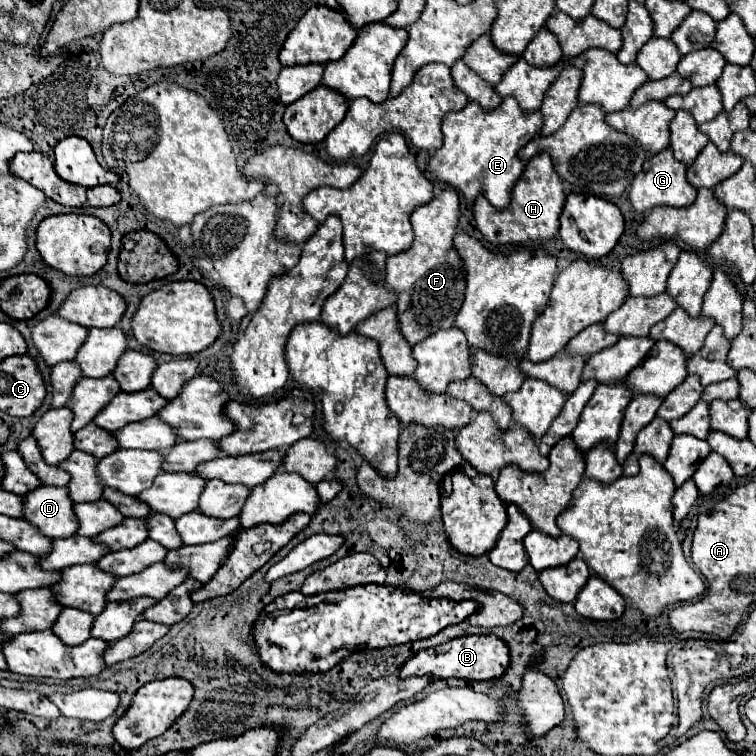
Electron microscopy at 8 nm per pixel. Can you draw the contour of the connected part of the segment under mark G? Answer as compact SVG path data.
M664 149L656 155L652 155L650 159L646 159L640 175L636 175L636 179L630 185L630 201L632 201L634 211L638 211L638 213L644 213L658 205L682 209L682 207L692 205L694 199L696 199L696 189L692 185L688 185L688 181L686 181L686 165L676 161L670 149Z

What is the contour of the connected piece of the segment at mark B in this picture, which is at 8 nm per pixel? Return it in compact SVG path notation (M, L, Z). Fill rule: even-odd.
M464 635L464 637L456 637L448 643L442 643L438 647L426 649L426 651L418 651L414 655L414 659L408 659L408 663L404 663L404 667L400 667L400 677L408 677L408 675L432 675L434 679L494 679L500 677L504 673L504 669L508 667L508 647L502 639L498 639L496 635Z

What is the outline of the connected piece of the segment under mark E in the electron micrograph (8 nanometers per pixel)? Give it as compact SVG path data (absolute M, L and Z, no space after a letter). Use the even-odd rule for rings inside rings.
M508 97L502 101L500 107L496 107L494 111L482 111L478 103L468 103L464 109L448 113L442 119L442 133L444 133L444 145L430 157L428 161L428 171L442 183L450 185L452 189L456 189L466 205L474 205L474 201L482 195L490 201L492 207L502 209L510 203L512 199L512 189L516 185L516 181L522 175L522 161L518 159L518 151L536 137L536 133L540 131L542 125L542 115L536 113L524 113L520 109L520 105L516 103L516 99Z

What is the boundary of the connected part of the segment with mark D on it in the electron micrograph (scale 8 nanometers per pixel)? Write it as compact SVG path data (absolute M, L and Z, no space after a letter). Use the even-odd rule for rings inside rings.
M36 487L22 495L22 519L50 539L70 537L78 529L66 487Z

